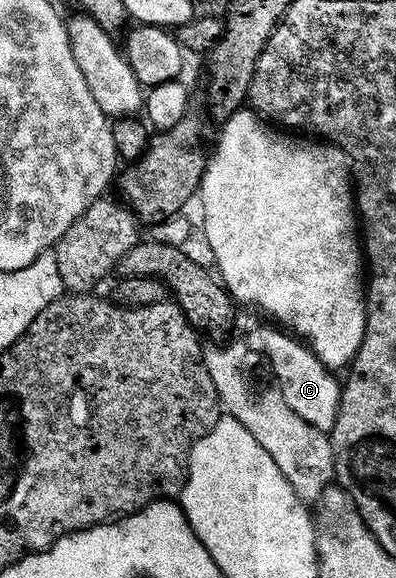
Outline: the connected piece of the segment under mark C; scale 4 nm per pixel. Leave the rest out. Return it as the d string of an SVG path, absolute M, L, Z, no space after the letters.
M276 325L271 326L254 328L248 335L249 345L254 350L261 351L272 362L272 371L276 374L275 382L282 391L286 405L318 430L331 432L342 394L341 380L332 376L335 374L320 362L307 345L293 338L287 330Z

